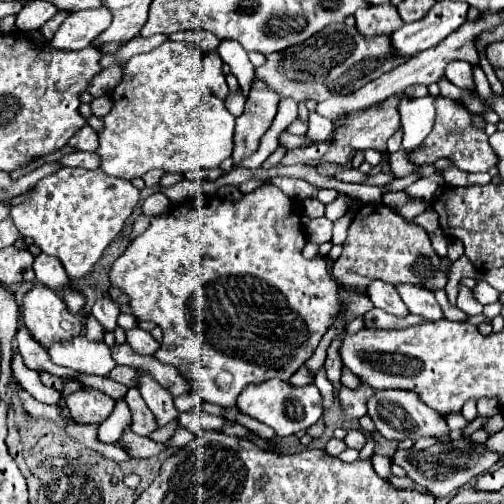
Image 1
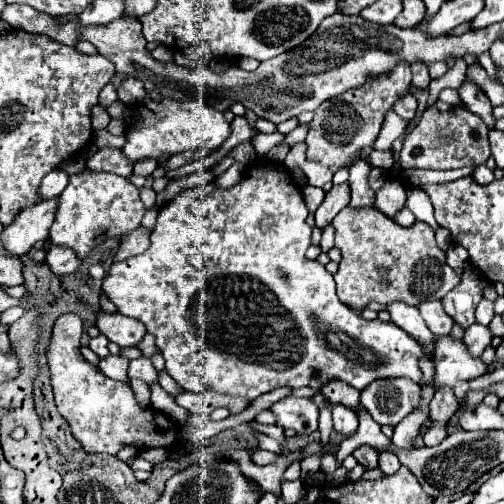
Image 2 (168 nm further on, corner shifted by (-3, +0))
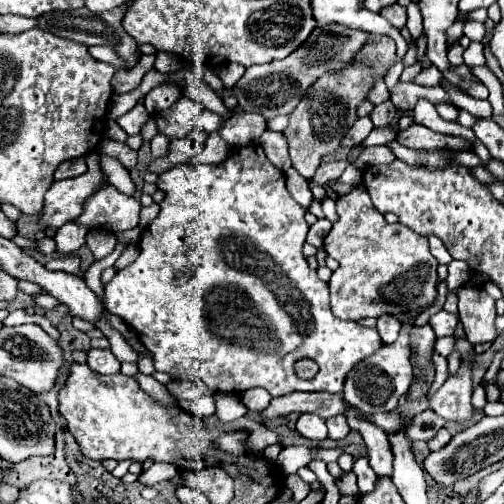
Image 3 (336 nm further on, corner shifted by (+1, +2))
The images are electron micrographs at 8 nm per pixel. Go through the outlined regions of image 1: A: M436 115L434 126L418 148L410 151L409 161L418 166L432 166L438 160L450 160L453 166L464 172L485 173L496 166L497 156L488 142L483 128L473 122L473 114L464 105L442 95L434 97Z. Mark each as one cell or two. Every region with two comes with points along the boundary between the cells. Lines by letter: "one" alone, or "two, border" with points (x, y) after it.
A: one

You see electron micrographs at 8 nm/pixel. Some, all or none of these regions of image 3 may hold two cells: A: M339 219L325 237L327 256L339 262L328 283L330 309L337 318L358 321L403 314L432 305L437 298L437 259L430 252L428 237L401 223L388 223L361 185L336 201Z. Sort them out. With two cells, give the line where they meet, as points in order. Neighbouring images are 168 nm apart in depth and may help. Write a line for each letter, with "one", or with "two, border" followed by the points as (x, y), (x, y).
A: one

